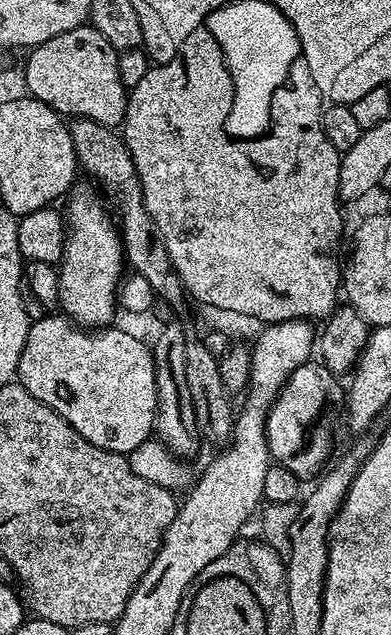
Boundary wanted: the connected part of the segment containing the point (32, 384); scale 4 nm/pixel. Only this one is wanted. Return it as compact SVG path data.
M65 316L31 321L16 381L80 432L88 444L128 455L155 433L156 372L151 347L119 328L89 334Z

